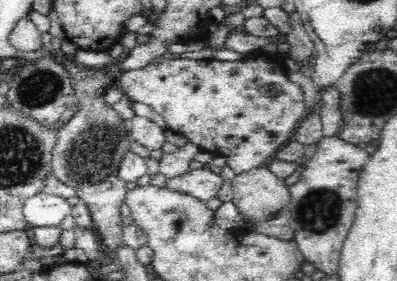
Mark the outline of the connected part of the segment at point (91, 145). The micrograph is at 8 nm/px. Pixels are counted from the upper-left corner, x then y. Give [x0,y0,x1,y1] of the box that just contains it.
[51,57,131,261]

